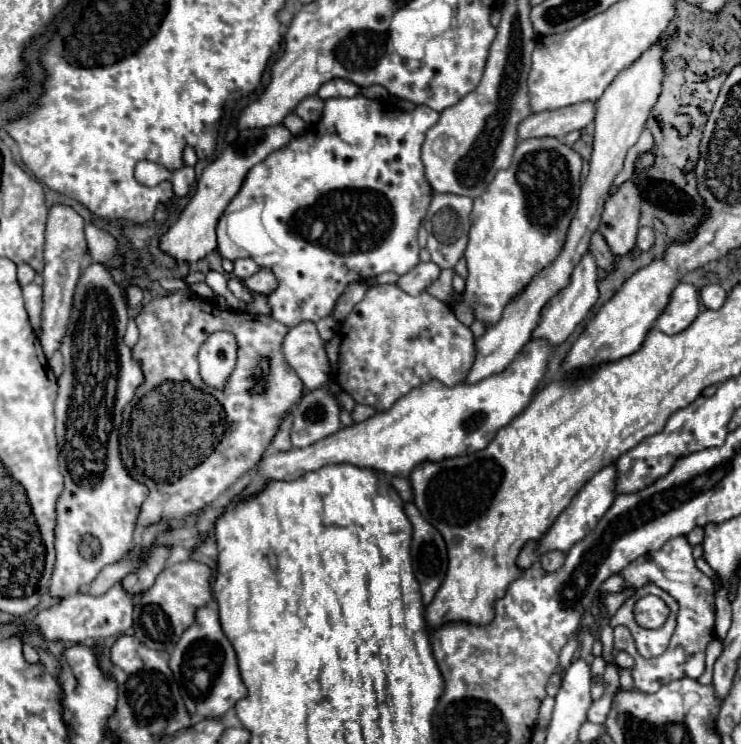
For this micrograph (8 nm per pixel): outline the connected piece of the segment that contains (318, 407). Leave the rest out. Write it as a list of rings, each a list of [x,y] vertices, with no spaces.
[[[317,388],[303,394],[301,402],[293,410],[291,444],[295,448],[305,448],[337,432],[339,428],[341,422],[337,402],[325,394],[323,388]]]

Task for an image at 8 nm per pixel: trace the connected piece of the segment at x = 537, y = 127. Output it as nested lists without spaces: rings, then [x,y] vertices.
[[[581,102],[559,110],[547,110],[527,116],[519,128],[519,140],[527,138],[563,138],[573,130],[583,130],[593,120],[593,102]]]

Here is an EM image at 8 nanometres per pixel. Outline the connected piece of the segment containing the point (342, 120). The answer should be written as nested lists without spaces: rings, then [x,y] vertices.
[[[361,94],[353,98],[331,98],[325,100],[321,136],[313,130],[293,136],[287,146],[275,150],[249,170],[241,190],[229,202],[217,224],[217,252],[221,258],[231,262],[247,258],[249,254],[245,250],[239,252],[239,246],[235,246],[227,236],[227,214],[257,202],[269,204],[269,212],[277,218],[277,228],[281,228],[281,236],[285,238],[285,252],[255,256],[253,260],[261,268],[271,268],[277,278],[279,286],[267,296],[271,316],[277,322],[289,328],[305,320],[319,322],[333,312],[333,306],[347,284],[367,282],[371,276],[383,272],[395,272],[401,276],[419,264],[417,232],[433,196],[433,190],[423,174],[421,144],[425,140],[425,132],[437,120],[439,112],[429,106],[417,106],[413,112],[403,112],[391,104],[383,104]]]

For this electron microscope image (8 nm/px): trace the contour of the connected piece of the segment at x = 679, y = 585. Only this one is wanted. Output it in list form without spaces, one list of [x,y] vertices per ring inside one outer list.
[[[687,536],[671,538],[667,544],[663,544],[661,550],[649,552],[647,556],[639,556],[639,560],[633,560],[627,568],[623,568],[619,576],[623,578],[623,590],[639,590],[643,588],[643,584],[655,584],[667,594],[671,594],[679,604],[675,634],[669,642],[669,648],[657,658],[643,658],[635,650],[631,632],[625,626],[615,626],[615,650],[625,650],[635,660],[635,688],[641,692],[657,692],[663,684],[675,678],[699,678],[705,672],[705,650],[709,642],[715,640],[715,588],[713,580],[695,566]]]

